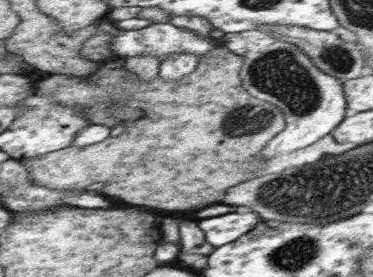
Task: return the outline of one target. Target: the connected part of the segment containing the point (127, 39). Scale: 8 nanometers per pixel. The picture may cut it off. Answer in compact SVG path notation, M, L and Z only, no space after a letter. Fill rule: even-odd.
M154 23L148 28L140 30L126 31L123 35L118 35L116 41L112 43L112 60L123 60L124 58L134 58L134 56L158 56L164 63L172 54L180 54L180 52L190 52L190 54L198 54L198 56L206 55L214 50L216 44L212 40L208 40L206 36L200 36L194 30L188 28L180 28L176 24L170 23Z

